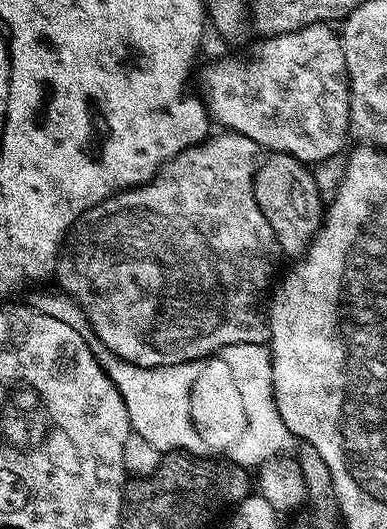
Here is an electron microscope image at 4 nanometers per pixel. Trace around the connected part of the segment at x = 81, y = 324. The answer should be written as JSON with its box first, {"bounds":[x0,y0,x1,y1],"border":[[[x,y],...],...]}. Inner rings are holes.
{"bounds":[29,290,297,470],"border":[[[35,290],[29,303],[31,307],[37,309],[41,314],[49,314],[49,318],[57,318],[57,322],[65,322],[65,326],[73,326],[73,330],[77,330],[77,334],[81,334],[81,338],[85,338],[85,342],[91,348],[91,352],[97,358],[99,365],[106,370],[107,377],[115,383],[117,390],[121,394],[121,398],[125,402],[125,410],[129,414],[129,422],[135,421],[133,427],[139,428],[147,436],[151,443],[158,444],[160,447],[169,447],[173,452],[190,452],[192,456],[202,456],[204,458],[226,458],[233,464],[240,464],[242,468],[251,470],[256,466],[263,464],[269,459],[282,457],[284,454],[291,454],[296,451],[297,437],[285,426],[285,422],[281,422],[281,414],[277,410],[277,402],[273,394],[273,374],[271,373],[271,350],[267,344],[238,344],[232,348],[226,349],[225,357],[227,360],[222,360],[222,355],[216,354],[208,356],[202,360],[190,360],[184,364],[174,364],[173,366],[161,366],[160,368],[146,368],[145,366],[137,366],[130,364],[121,359],[117,354],[112,352],[103,345],[95,336],[95,331],[92,330],[91,324],[87,321],[86,314],[81,310],[81,306],[68,292],[62,290],[54,290],[55,292],[39,292],[43,290]]]}

